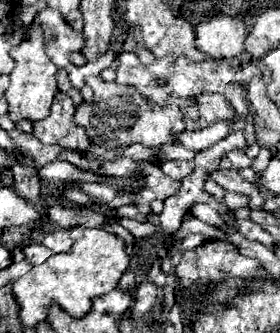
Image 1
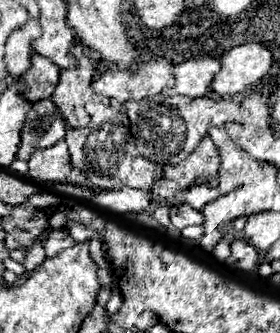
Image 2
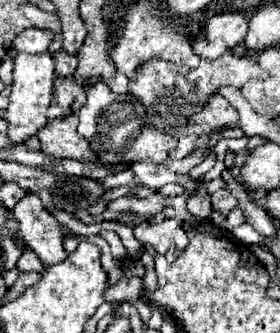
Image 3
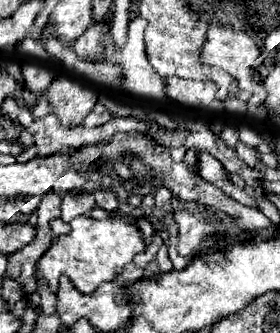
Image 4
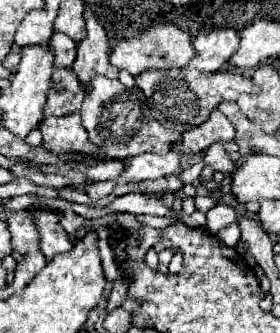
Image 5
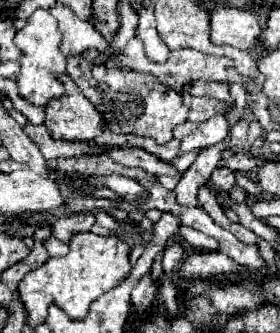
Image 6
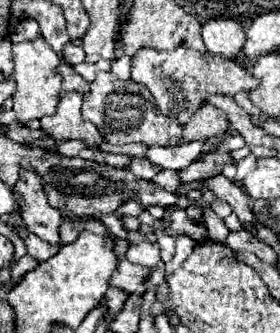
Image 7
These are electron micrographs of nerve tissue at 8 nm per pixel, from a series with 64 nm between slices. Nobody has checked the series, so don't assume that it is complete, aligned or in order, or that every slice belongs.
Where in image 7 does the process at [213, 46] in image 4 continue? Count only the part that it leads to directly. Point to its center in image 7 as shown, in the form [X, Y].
[222, 37]

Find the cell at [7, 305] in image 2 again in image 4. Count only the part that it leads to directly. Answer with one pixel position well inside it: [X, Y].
[91, 255]

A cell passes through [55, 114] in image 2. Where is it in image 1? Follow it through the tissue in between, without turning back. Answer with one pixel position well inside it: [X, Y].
[65, 86]

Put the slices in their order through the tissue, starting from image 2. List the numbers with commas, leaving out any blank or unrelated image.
2, 5, 3, 7, 1, 6, 4

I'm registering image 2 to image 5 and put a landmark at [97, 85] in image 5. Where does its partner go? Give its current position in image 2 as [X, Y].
[84, 110]

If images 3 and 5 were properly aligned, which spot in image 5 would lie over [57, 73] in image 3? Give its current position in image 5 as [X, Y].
[60, 62]

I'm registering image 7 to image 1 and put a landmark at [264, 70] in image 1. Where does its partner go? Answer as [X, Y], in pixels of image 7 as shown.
[253, 78]

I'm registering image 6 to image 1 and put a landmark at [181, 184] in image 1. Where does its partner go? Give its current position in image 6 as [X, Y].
[175, 195]

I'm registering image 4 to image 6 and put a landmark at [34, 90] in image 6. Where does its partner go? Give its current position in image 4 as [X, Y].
[31, 79]

